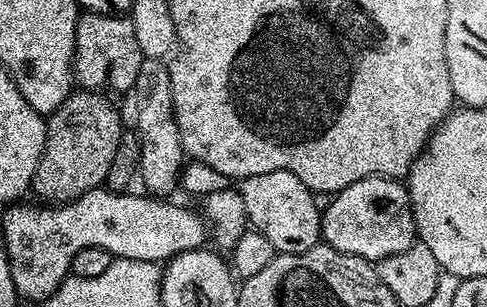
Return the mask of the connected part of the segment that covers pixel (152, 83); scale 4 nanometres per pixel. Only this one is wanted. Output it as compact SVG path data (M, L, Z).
M143 57L140 71L132 93L138 140L141 141L141 158L138 176L143 180L149 193L168 196L178 186L183 173L186 155L176 126L174 103L172 102L172 82L170 67L165 61Z

